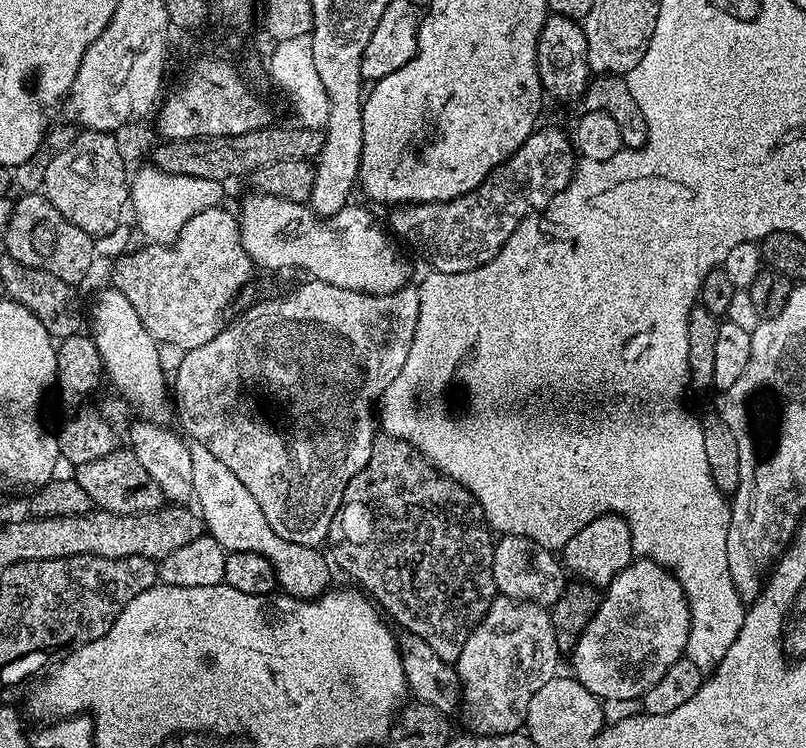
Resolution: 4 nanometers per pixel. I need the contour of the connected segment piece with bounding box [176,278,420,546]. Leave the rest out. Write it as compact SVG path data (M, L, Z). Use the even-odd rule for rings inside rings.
M308 278L305 281L301 288L296 288L293 292L278 297L277 300L264 300L261 304L246 309L241 314L240 321L229 323L221 328L214 339L206 342L206 346L198 346L198 350L194 350L194 354L183 353L179 357L180 365L176 368L176 408L180 411L180 424L193 436L191 439L197 444L206 446L206 450L210 450L210 454L214 454L214 458L218 458L218 462L225 464L234 473L234 478L238 478L238 482L242 482L242 486L246 486L246 490L250 490L250 494L254 494L254 502L258 502L258 510L262 510L262 514L266 514L266 522L270 522L270 530L274 530L274 534L278 534L278 538L286 538L286 542L298 542L302 546L320 546L328 539L330 522L334 522L334 514L340 508L342 494L346 490L350 478L354 478L354 474L358 474L358 470L362 470L362 466L366 466L366 462L370 458L370 450L378 435L378 401L384 395L386 386L390 386L390 382L394 382L394 378L398 378L398 374L402 374L402 366L410 354L410 342L414 342L414 330L418 330L420 290L416 286L407 286L385 296L376 296L374 293L342 289L339 286L332 286L329 282L316 279ZM232 334L244 334L244 372L246 372L244 376L250 376L248 372L252 372L252 368L254 368L254 386L248 386L250 378L238 376L240 374L238 368L242 364L238 364L238 362L230 360L230 356L226 356L226 346L232 344L230 342ZM324 338L332 338L332 342L336 342L336 358L332 356L332 360L336 360L336 364L334 364L336 378L316 378L316 368L314 368L314 362L308 352L308 348L312 346L310 342L322 342L318 346L324 348ZM254 346L258 346L258 358L256 358L258 362L256 364L252 364L252 360L254 360L252 356L256 352ZM216 356L224 356L222 358L224 374L222 374L220 382L216 382L216 378L210 378L210 384L204 386L204 378L200 378L204 374L200 374L200 370L204 372L210 362L214 364ZM292 398L304 400L306 414L302 414L304 416L302 420L296 418L300 414L290 412Z

